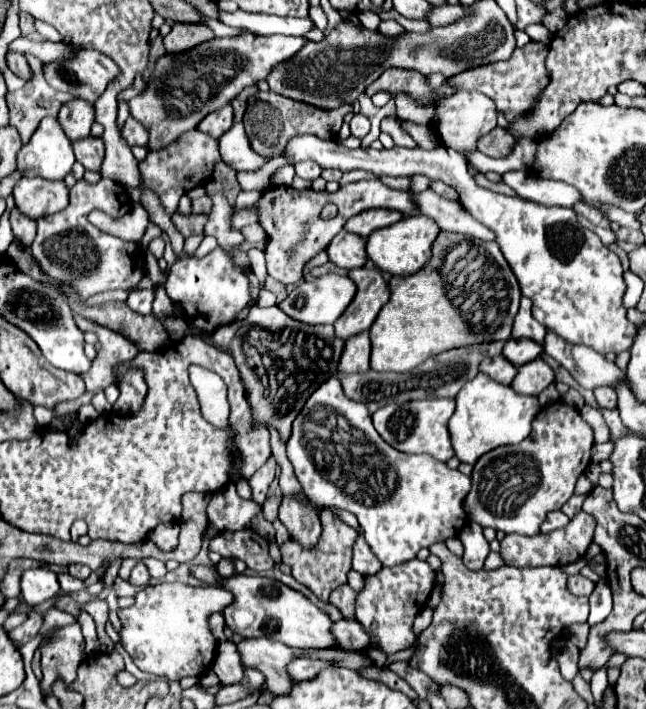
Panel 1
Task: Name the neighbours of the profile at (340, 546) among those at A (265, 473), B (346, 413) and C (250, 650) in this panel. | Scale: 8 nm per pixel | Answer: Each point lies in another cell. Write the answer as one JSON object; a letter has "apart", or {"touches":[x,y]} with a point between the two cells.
{"A":"apart","B":{"touches":[326,507]},"C":"apart"}

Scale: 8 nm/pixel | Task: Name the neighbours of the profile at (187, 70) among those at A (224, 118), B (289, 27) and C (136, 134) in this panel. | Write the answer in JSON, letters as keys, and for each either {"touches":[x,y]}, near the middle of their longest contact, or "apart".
{"A":{"touches":[210,112]},"B":{"touches":[271,34]},"C":{"touches":[145,128]}}

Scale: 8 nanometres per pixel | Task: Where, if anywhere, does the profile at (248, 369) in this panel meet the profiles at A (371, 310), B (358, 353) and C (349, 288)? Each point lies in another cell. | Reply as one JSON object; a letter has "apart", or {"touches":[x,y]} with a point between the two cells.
{"A":{"touches":[336,334]},"B":{"touches":[340,357]},"C":{"touches":[300,320]}}

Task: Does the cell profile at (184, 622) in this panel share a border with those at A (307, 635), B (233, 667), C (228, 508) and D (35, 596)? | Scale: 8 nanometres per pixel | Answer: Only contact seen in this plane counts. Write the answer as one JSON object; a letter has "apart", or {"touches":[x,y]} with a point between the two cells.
{"A":{"touches":[226,589]},"B":{"touches":[214,655]},"C":"apart","D":"apart"}

